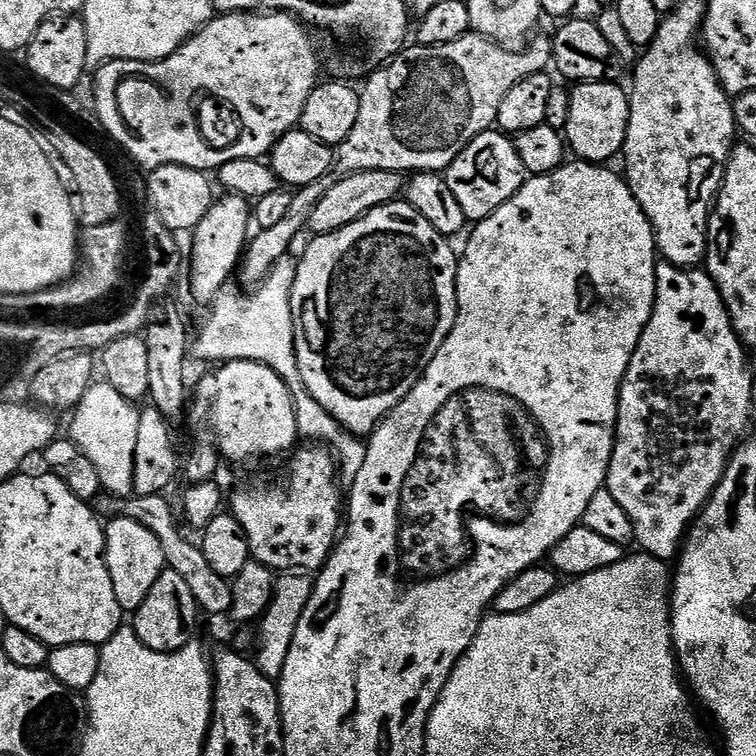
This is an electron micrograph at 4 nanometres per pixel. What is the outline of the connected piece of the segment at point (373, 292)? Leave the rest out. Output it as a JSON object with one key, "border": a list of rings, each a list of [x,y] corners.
{"border":[[[397,198],[391,204],[383,204],[370,210],[362,218],[342,226],[342,230],[328,232],[324,236],[313,235],[306,254],[296,266],[296,277],[292,287],[292,314],[296,321],[296,357],[302,380],[310,394],[349,432],[366,436],[375,431],[376,425],[396,408],[408,396],[410,390],[417,385],[430,362],[437,356],[442,342],[450,334],[456,321],[456,266],[458,252],[451,248],[449,237],[444,236],[414,206]]]}

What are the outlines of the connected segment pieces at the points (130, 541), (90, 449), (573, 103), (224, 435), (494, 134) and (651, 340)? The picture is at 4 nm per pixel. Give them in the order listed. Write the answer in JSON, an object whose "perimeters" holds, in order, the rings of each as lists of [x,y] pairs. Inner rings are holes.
{"perimeters":[[[[117,516],[106,524],[104,557],[110,570],[110,582],[114,582],[114,598],[118,598],[118,606],[125,613],[135,614],[138,606],[146,602],[146,594],[150,594],[154,582],[158,582],[158,574],[165,570],[164,545],[137,520]]],[[[107,382],[93,383],[88,393],[80,399],[72,416],[70,439],[94,462],[102,477],[104,492],[115,496],[131,496],[135,493],[134,452],[138,450],[138,422],[141,409],[133,401],[122,398],[114,386]]],[[[577,83],[570,92],[570,118],[566,129],[566,143],[584,162],[608,162],[611,156],[621,155],[628,129],[629,93],[614,84]]],[[[254,360],[227,361],[217,368],[220,369],[206,377],[198,390],[210,410],[221,455],[227,461],[246,462],[291,451],[300,435],[293,396],[285,380],[274,369]]],[[[489,130],[478,134],[478,138],[466,145],[462,154],[458,154],[458,158],[454,158],[452,165],[443,173],[443,178],[454,198],[458,198],[462,214],[466,214],[469,222],[479,222],[514,198],[516,191],[524,185],[526,173],[515,143],[505,133]]],[[[659,261],[656,266],[656,301],[652,317],[630,358],[630,366],[626,370],[620,387],[616,445],[610,458],[606,486],[610,494],[614,494],[614,499],[622,505],[622,510],[630,514],[630,522],[634,522],[635,543],[643,551],[650,553],[651,556],[657,556],[662,561],[672,562],[677,559],[682,541],[688,529],[691,528],[692,521],[699,516],[704,505],[708,503],[708,499],[712,497],[714,489],[722,482],[724,471],[728,469],[733,452],[749,435],[748,423],[752,420],[752,372],[748,369],[747,354],[749,355],[745,345],[741,344],[740,337],[737,336],[732,320],[728,316],[728,307],[724,304],[722,294],[707,271],[700,268],[678,268],[668,261]]]]}

